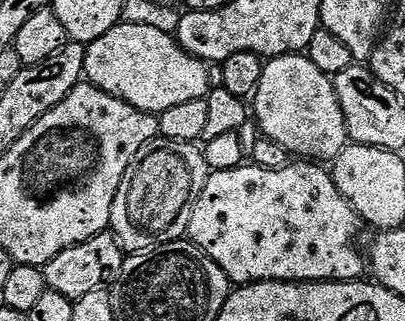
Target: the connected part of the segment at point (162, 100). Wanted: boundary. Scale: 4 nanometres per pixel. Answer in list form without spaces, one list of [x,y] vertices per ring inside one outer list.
[[[126,22],[87,45],[83,70],[86,79],[102,92],[152,114],[181,106],[181,102],[204,99],[211,88],[208,65],[189,55],[172,33]]]

